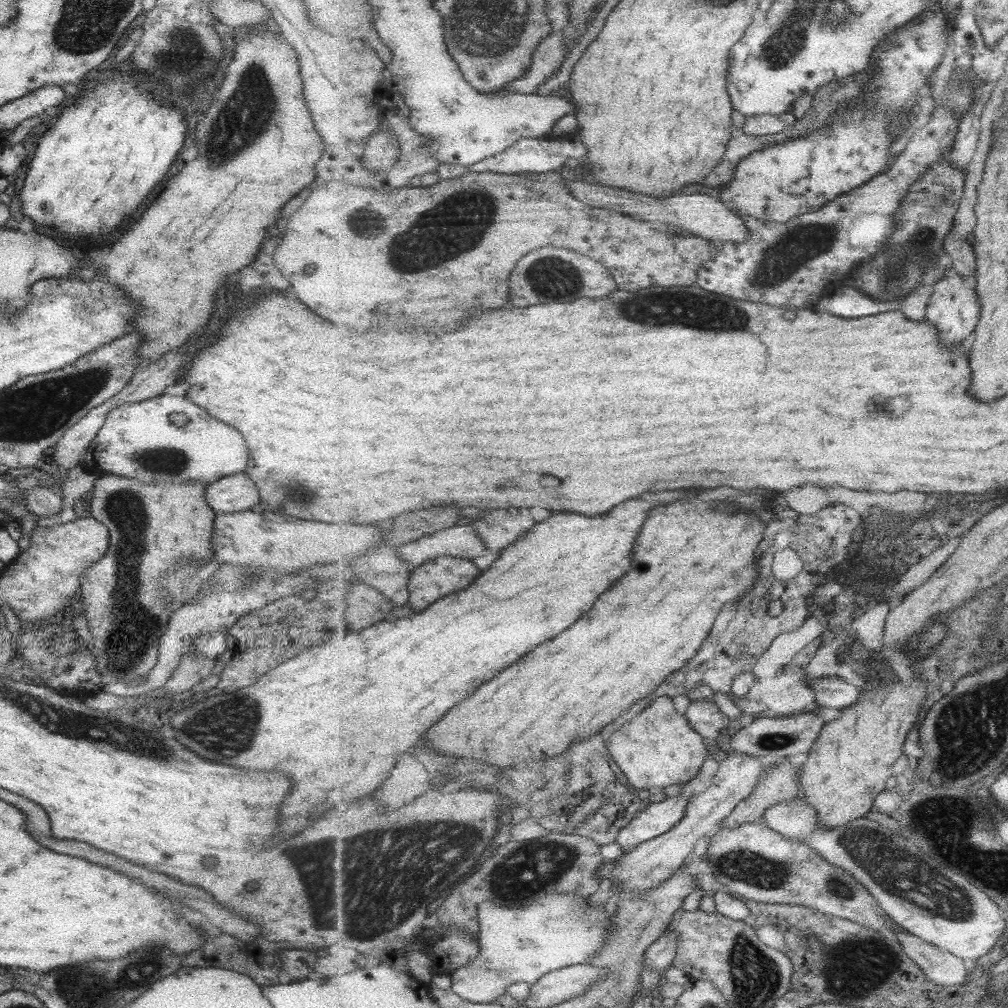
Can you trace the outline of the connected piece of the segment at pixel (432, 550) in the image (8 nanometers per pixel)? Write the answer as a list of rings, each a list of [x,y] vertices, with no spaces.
[[[466,522],[435,531],[419,540],[403,544],[398,549],[412,570],[436,556],[451,555],[473,560],[489,553],[480,534]]]

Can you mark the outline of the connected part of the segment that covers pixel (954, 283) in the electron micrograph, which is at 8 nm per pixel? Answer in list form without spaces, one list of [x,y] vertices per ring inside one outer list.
[[[950,273],[935,284],[926,318],[938,328],[941,342],[953,344],[953,342],[963,342],[965,338],[969,338],[969,334],[979,324],[979,316],[981,316],[981,304],[979,304],[974,281],[967,280],[956,273]]]

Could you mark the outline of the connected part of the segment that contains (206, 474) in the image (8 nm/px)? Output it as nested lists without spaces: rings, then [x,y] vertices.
[[[161,394],[139,402],[126,402],[109,410],[102,427],[89,443],[84,456],[85,469],[96,474],[120,476],[145,484],[197,480],[205,486],[221,478],[242,472],[247,464],[248,449],[238,430],[209,416],[187,398]]]

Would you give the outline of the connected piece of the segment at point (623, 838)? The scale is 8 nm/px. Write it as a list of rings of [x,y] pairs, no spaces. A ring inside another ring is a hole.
[[[695,780],[681,785],[680,795],[652,802],[621,830],[617,842],[624,850],[624,854],[634,851],[634,848],[641,843],[671,831],[682,821],[689,799],[696,794],[690,784],[695,784]]]

